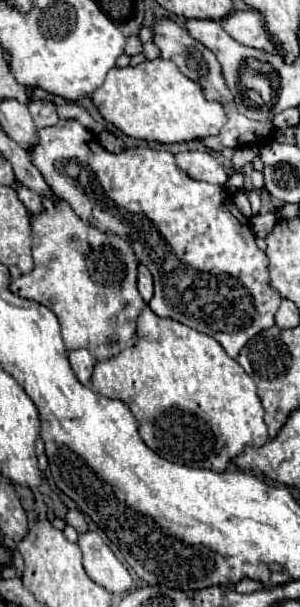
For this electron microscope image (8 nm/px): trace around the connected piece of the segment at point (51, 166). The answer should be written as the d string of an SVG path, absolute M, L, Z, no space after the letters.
M59 118L59 122L51 128L41 128L39 130L39 144L35 146L35 152L29 152L31 154L31 160L35 160L35 166L39 168L39 172L43 172L47 184L51 184L53 192L65 200L73 212L87 224L103 230L103 232L109 232L109 234L117 234L121 238L125 238L127 242L131 242L131 248L137 256L137 260L149 268L149 272L153 274L153 280L155 280L155 294L151 298L151 302L147 304L157 316L161 318L171 318L171 320L177 320L189 328L195 328L211 338L215 338L223 348L225 352L231 356L231 358L237 358L239 350L245 346L247 340L251 340L255 334L271 328L275 324L275 312L281 304L281 296L269 286L269 280L267 280L267 256L263 250L257 248L255 244L255 234L251 232L251 226L249 226L249 220L237 210L237 206L233 204L233 196L229 194L229 190L225 186L213 186L213 184L207 184L207 182L201 182L201 180L195 180L191 176L187 176L177 164L175 164L175 154L169 152L169 150L154 150L150 147L137 147L127 148L119 154L111 154L107 152L97 140L91 140L91 132L81 126L75 118Z

